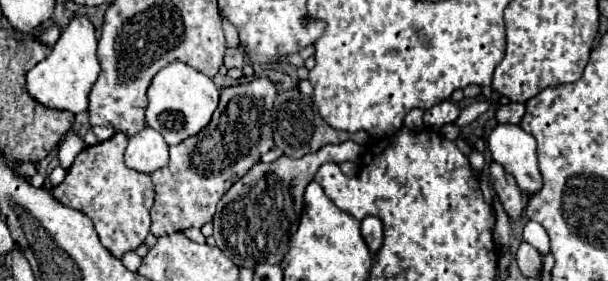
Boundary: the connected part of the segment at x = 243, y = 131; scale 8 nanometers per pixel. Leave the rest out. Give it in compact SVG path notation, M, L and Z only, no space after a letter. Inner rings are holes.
M268 78L222 88L220 104L210 124L196 136L170 148L170 162L152 174L156 200L152 206L152 234L166 236L186 228L202 228L212 220L216 204L260 156L274 148L272 126L264 126L276 98L276 86Z

